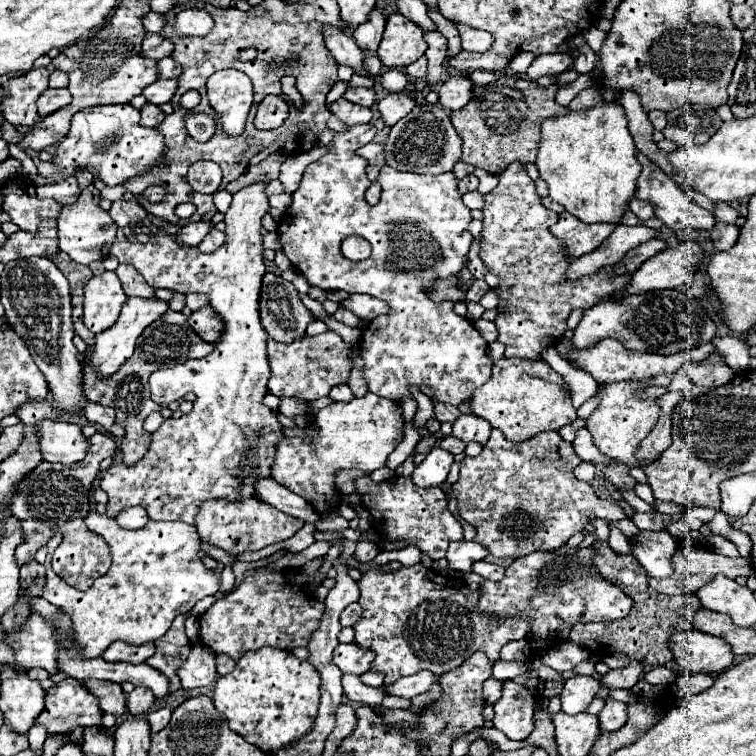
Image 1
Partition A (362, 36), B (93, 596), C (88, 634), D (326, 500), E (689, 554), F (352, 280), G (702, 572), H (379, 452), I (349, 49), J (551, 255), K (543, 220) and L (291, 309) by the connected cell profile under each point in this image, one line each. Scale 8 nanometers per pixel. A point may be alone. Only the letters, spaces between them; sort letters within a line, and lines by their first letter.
A
B C
D H
E G
F
I
J K
L

